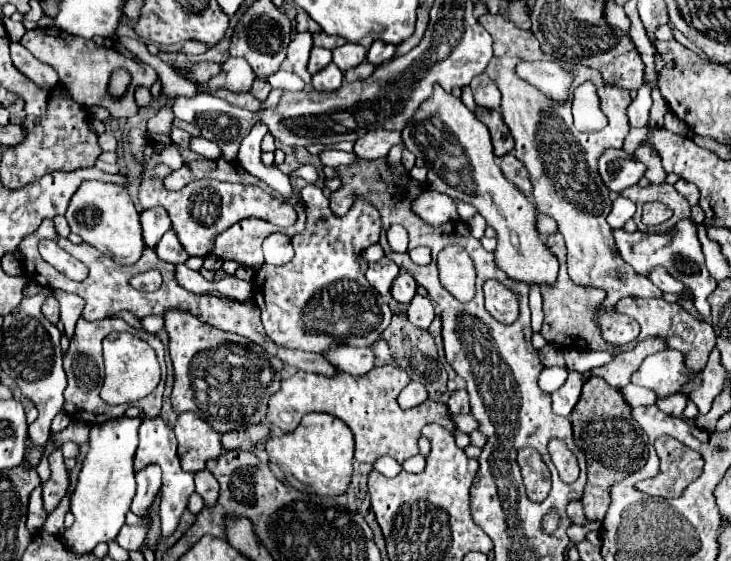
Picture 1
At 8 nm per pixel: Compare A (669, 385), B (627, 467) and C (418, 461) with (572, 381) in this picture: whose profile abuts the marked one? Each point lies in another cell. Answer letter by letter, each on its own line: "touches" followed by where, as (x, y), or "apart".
A: apart
B: touches (577, 400)
C: apart

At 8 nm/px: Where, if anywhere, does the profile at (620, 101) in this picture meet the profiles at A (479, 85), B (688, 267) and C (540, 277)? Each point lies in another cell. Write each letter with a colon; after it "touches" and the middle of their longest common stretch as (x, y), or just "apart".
A: touches (496, 88)
B: touches (623, 258)
C: touches (534, 204)

